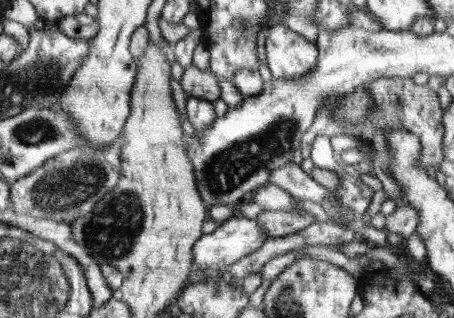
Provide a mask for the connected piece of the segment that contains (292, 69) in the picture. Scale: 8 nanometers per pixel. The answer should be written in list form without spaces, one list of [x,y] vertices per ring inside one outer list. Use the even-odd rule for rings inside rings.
[[[269,23],[265,32],[265,57],[273,78],[293,81],[309,75],[317,67],[316,42],[309,42],[285,23]]]

